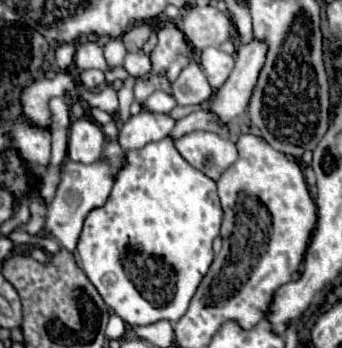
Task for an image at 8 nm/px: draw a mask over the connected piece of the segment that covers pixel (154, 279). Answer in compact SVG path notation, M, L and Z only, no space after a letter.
M172 137L146 145L142 149L124 151L124 169L116 175L108 201L100 209L92 209L84 219L84 229L76 251L80 265L94 283L108 307L130 327L150 325L160 319L176 323L188 309L198 283L206 275L214 253L212 241L220 233L222 207L216 183L202 171L194 169L174 147Z

